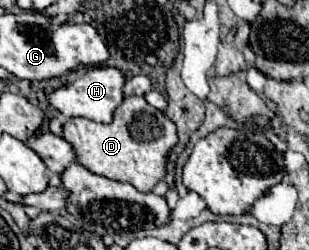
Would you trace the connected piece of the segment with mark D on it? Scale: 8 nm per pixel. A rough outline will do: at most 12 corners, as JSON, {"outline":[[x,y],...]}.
{"outline":[[144,97],[62,137],[88,171],[142,193],[164,177],[176,125]]}

